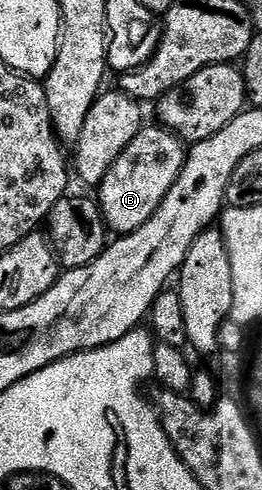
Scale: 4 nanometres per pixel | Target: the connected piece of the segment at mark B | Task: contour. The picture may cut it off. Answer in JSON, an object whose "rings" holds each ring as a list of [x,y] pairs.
{"rings":[[[145,125],[140,129],[137,137],[129,141],[125,153],[121,153],[109,173],[105,173],[103,182],[97,188],[97,202],[103,211],[107,230],[116,236],[128,235],[141,229],[141,225],[145,225],[145,221],[157,213],[169,189],[173,189],[187,159],[183,140],[162,125],[154,126]]]}

